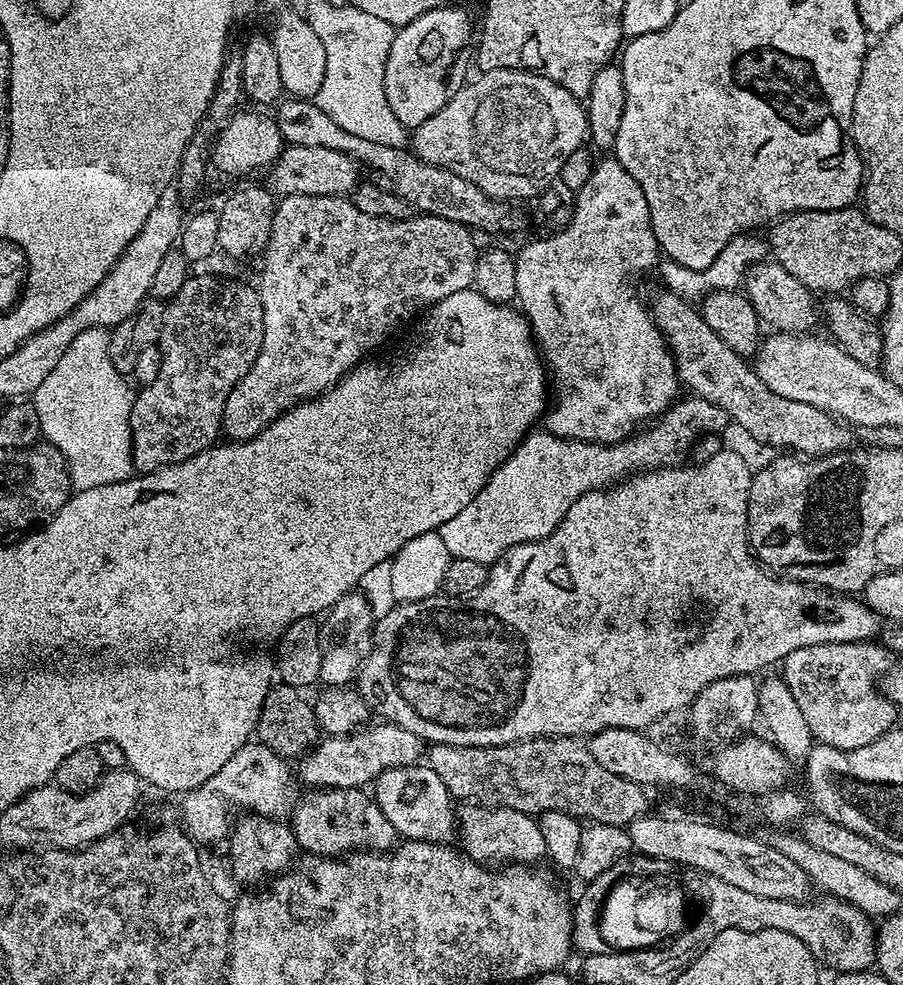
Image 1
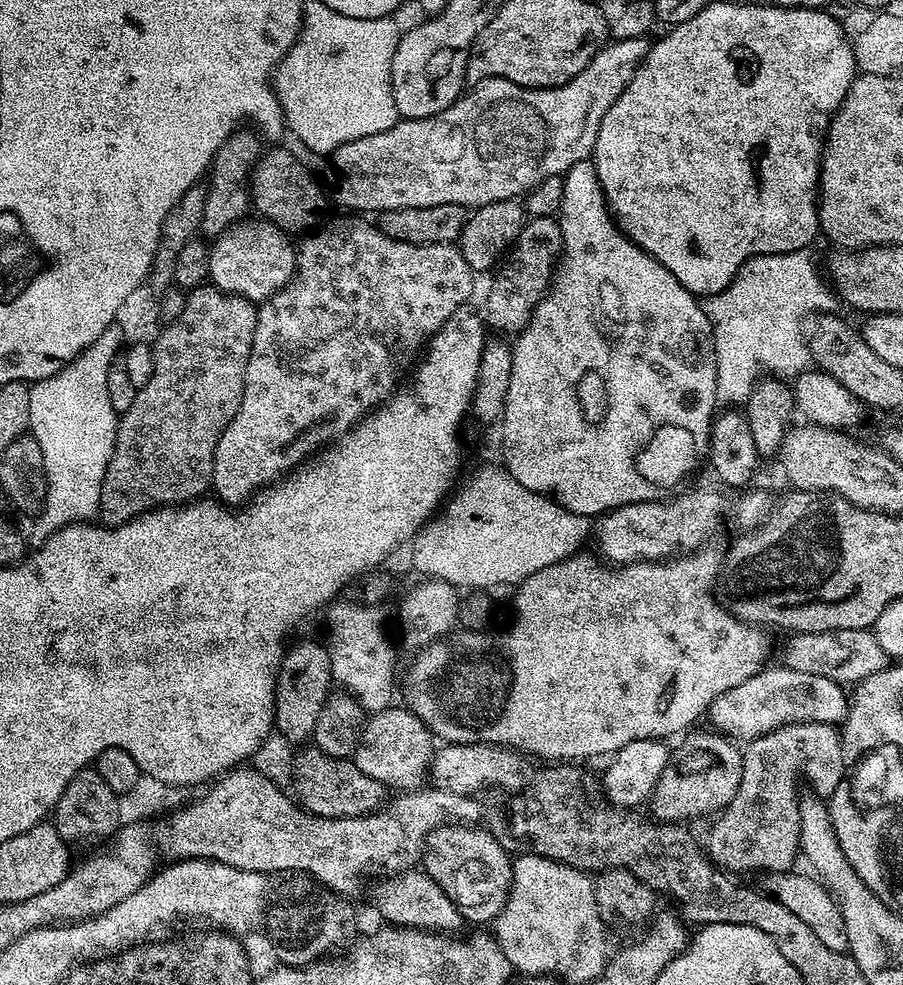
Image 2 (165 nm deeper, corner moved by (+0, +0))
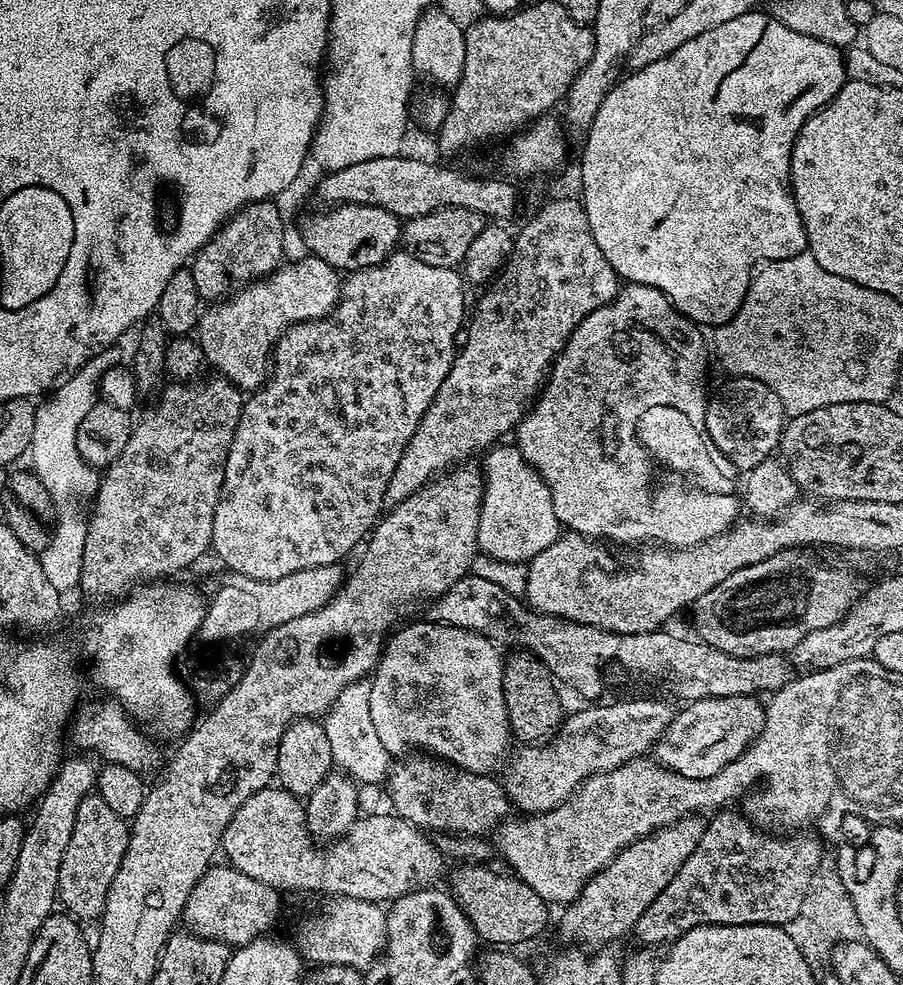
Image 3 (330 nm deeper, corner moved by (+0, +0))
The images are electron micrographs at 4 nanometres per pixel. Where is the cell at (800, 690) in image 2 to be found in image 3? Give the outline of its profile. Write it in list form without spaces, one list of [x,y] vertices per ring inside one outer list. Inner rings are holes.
[[[732,695],[730,698],[689,701],[673,715],[670,726],[653,747],[657,763],[686,778],[713,777],[749,747],[764,725],[764,706],[757,698]]]

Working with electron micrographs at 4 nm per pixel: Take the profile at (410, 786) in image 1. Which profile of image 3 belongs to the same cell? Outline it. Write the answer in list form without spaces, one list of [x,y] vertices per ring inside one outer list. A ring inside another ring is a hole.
[[[481,863],[464,864],[457,868],[460,869],[453,874],[448,886],[481,941],[510,948],[516,946],[512,944],[532,940],[541,934],[548,922],[549,905],[519,877],[512,874],[502,876],[489,865]]]

